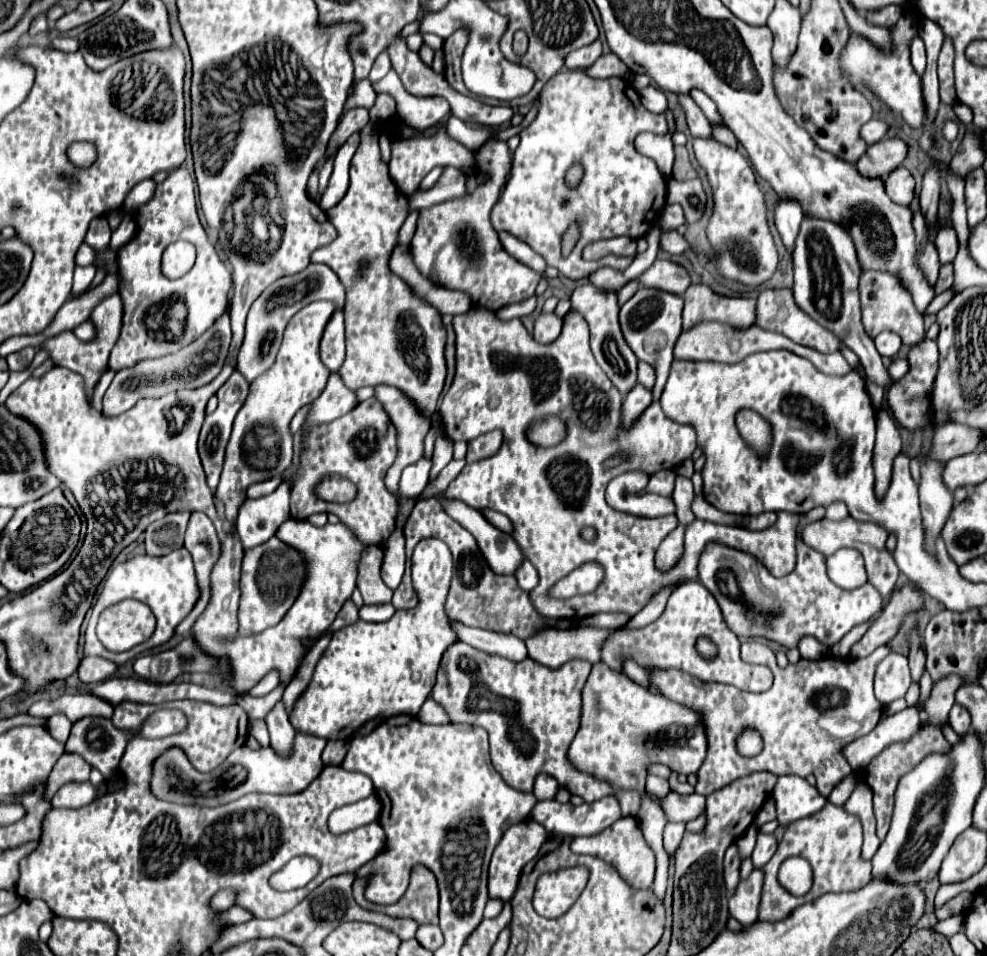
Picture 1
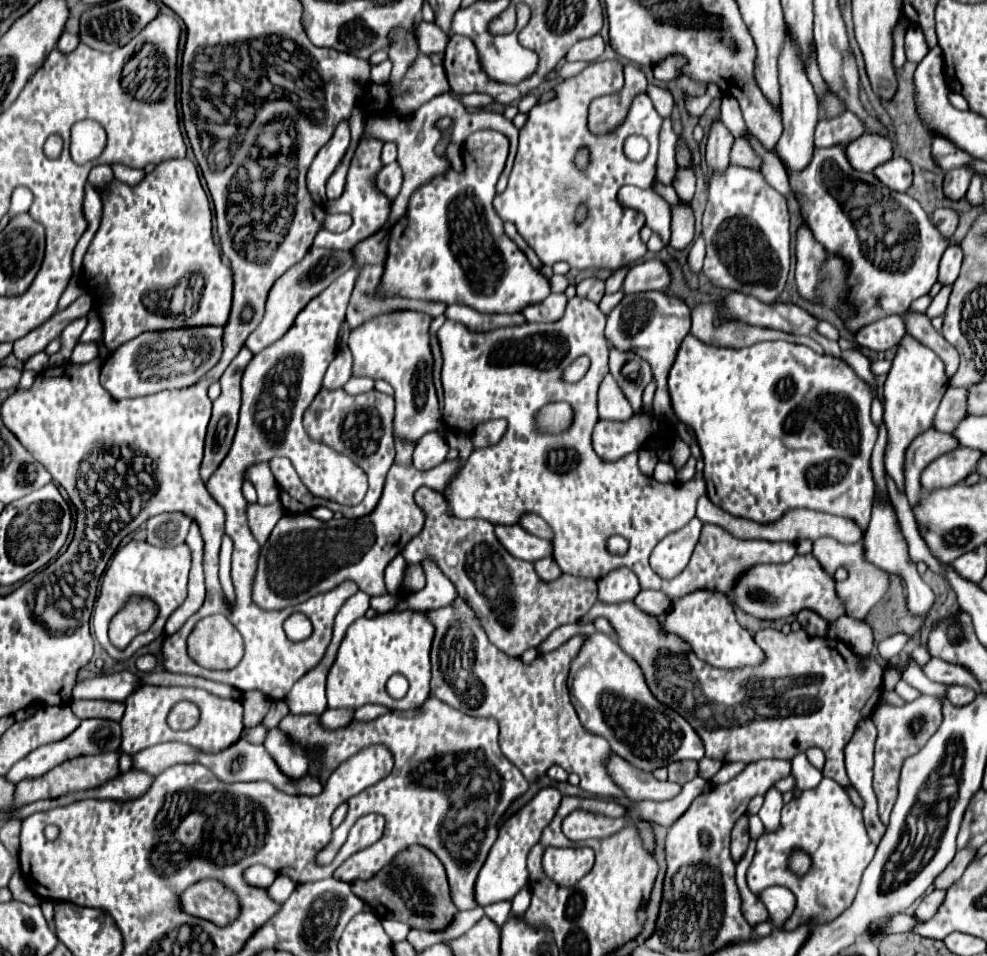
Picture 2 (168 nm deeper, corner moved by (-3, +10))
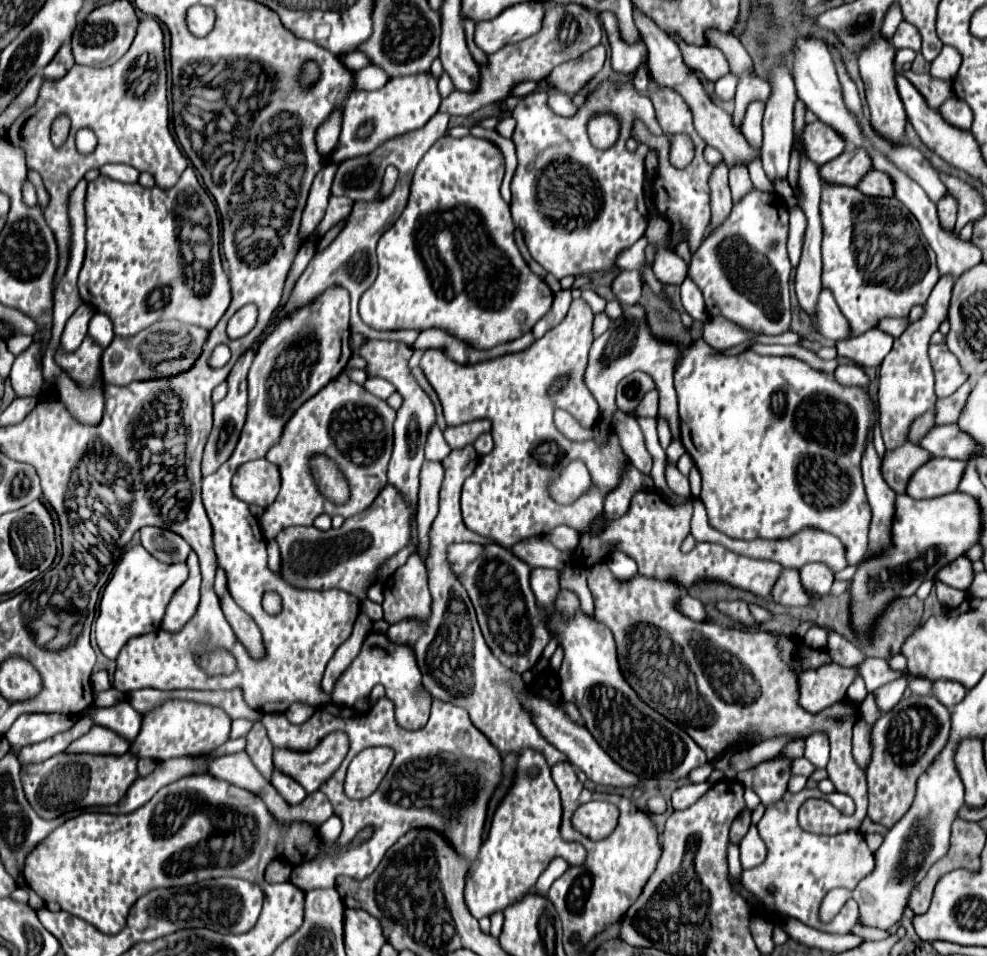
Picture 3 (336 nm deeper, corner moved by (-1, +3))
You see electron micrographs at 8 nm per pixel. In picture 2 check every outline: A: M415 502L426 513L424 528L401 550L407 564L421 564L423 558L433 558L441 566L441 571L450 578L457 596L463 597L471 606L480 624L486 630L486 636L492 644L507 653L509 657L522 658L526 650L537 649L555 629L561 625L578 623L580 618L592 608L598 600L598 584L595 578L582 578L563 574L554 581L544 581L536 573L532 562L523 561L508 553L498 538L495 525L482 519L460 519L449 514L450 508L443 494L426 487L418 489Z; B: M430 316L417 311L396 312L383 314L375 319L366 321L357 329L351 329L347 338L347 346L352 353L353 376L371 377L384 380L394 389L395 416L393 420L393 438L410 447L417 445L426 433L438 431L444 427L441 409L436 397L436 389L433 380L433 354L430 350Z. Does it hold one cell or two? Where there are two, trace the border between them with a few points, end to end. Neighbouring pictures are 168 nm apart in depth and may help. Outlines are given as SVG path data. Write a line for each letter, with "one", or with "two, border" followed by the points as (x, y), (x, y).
A: one
B: one

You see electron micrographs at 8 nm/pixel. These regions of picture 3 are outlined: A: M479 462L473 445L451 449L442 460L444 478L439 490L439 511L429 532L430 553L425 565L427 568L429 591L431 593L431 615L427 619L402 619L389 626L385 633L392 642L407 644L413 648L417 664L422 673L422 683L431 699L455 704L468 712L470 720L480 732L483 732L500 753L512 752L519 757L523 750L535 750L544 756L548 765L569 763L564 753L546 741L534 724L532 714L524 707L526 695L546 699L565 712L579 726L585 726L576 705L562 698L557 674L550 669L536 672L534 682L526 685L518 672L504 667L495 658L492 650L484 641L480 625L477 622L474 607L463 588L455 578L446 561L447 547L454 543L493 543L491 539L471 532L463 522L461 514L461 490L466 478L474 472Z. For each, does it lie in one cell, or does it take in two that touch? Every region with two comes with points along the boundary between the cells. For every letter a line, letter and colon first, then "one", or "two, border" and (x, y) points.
A: one

